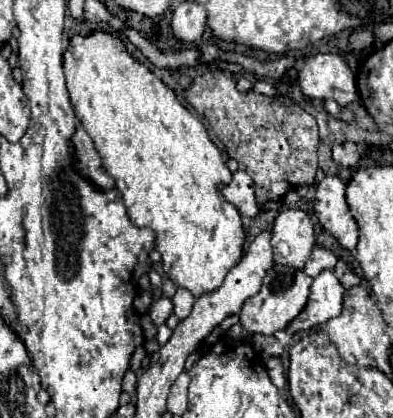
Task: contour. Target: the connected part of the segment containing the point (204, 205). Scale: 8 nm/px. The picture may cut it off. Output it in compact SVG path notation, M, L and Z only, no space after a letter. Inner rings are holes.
M95 32L87 38L73 36L63 54L63 70L75 114L91 136L103 170L115 180L123 194L131 222L153 228L157 234L155 248L161 254L163 272L175 286L187 288L195 298L217 290L225 274L243 258L245 230L241 214L221 194L221 188L231 182L231 172L221 150L209 140L201 120L177 100L169 86L143 64L135 62L123 48L123 42L113 34Z

